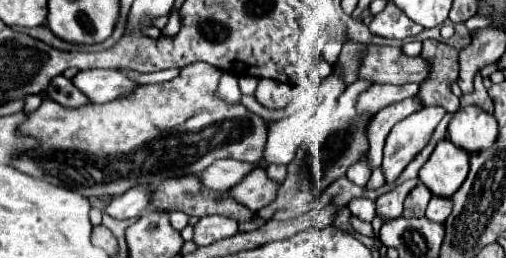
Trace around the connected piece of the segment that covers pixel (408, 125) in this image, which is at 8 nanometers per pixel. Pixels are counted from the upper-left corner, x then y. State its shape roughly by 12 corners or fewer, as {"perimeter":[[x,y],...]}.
{"perimeter":[[424,107],[392,127],[384,177],[394,183],[430,143],[444,107]]}

